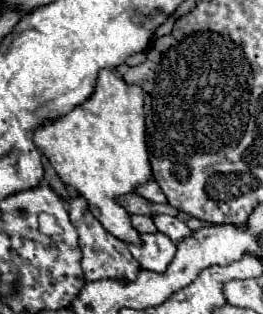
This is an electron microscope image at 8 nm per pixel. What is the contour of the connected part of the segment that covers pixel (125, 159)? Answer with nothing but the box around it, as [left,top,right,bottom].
[35,70,151,246]

